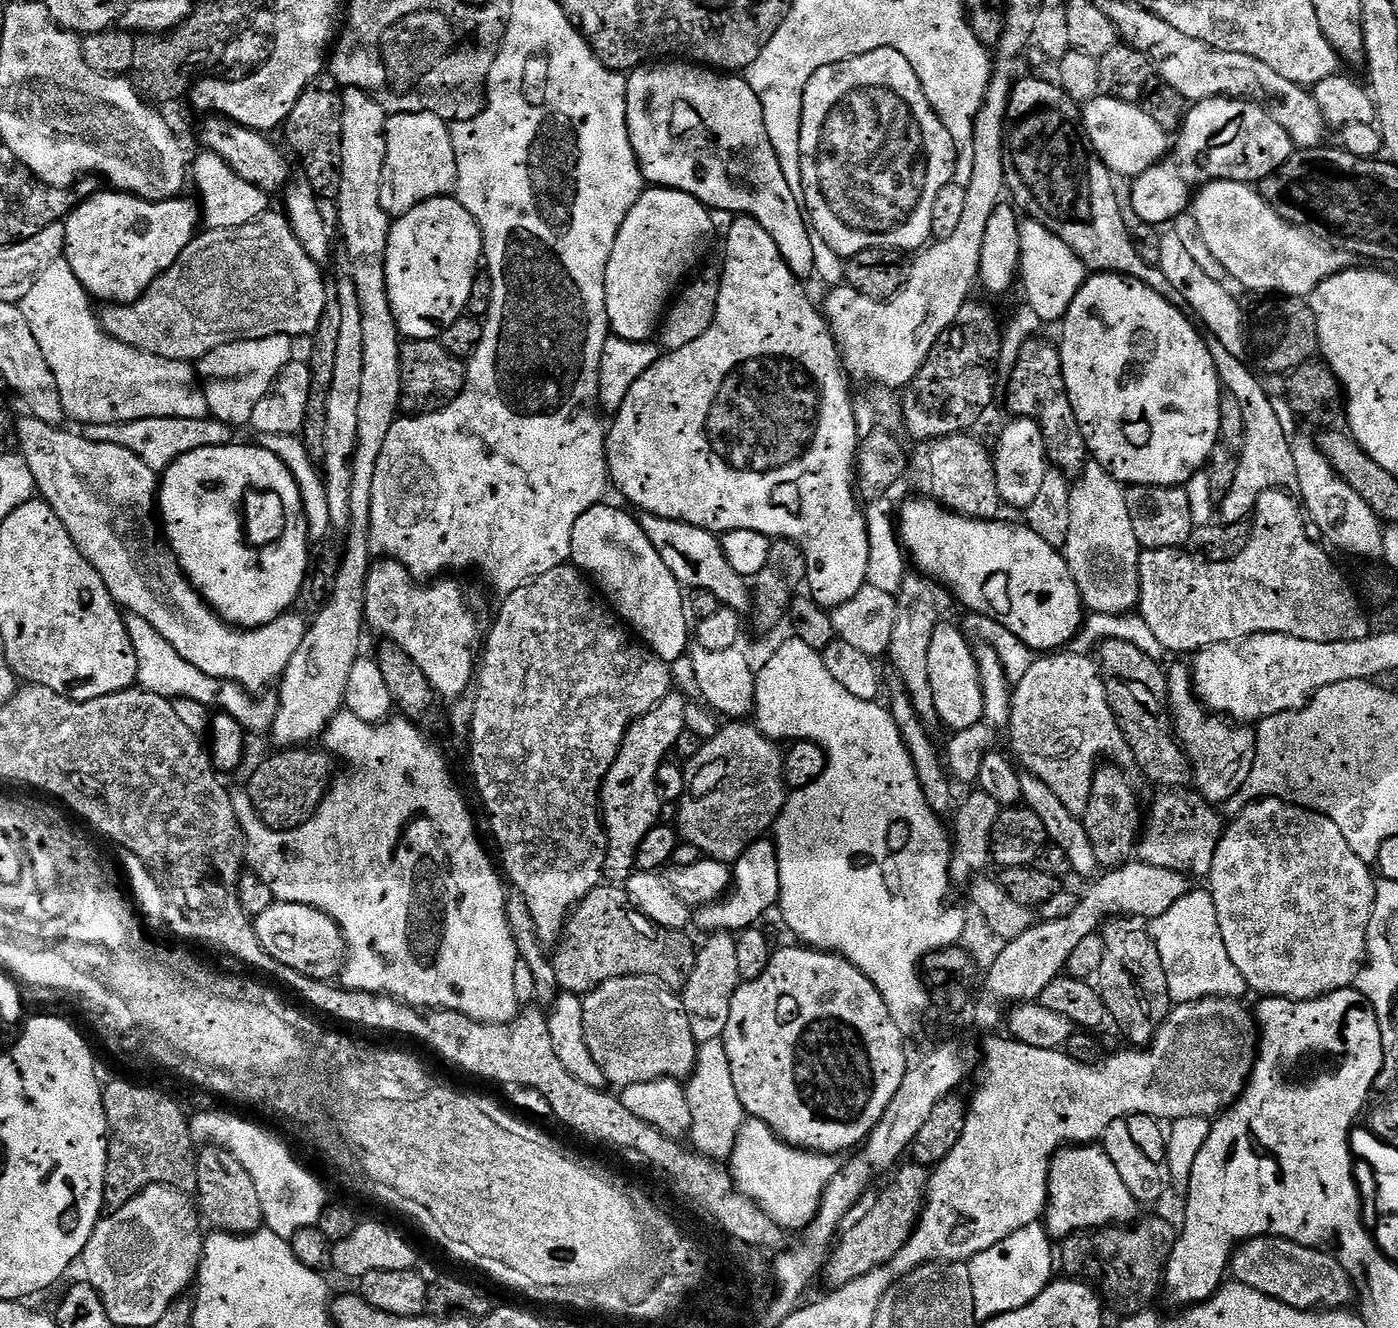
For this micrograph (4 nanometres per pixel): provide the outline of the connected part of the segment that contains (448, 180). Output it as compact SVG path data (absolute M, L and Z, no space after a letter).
M398 112L387 117L383 136L387 167L381 192L397 213L408 212L436 196L449 195L456 187L456 155L452 133L442 118L429 112Z

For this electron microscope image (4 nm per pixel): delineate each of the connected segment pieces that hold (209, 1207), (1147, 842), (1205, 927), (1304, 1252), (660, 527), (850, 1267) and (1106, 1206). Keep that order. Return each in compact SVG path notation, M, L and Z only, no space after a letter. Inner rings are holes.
M221 1151L219 1153L220 1161L217 1162L216 1168L199 1167L196 1171L195 1195L200 1195L198 1199L198 1211L205 1221L208 1220L211 1226L217 1232L227 1232L229 1236L250 1236L254 1232L261 1231L264 1224L263 1212L259 1206L258 1196L256 1194L254 1182L246 1170L239 1165L228 1152Z
M1160 790L1148 808L1148 821L1143 821L1138 836L1138 856L1143 863L1174 870L1185 878L1206 878L1214 866L1214 854L1222 835L1222 823L1215 807L1199 791Z
M1185 891L1169 909L1155 917L1150 924L1152 941L1156 943L1162 970L1170 970L1174 980L1180 980L1192 968L1208 964L1208 960L1212 960L1218 952L1226 952L1211 891L1203 891ZM1178 946L1182 946L1182 948L1178 950Z
M1256 1236L1245 1240L1232 1254L1230 1276L1235 1283L1250 1286L1291 1308L1347 1309L1348 1303L1354 1300L1352 1279L1334 1257L1280 1236Z
M643 513L639 520L646 536L652 542L652 546L658 552L658 564L662 564L658 570L646 570L646 572L670 572L676 576L677 582L685 589L697 588L700 592L712 592L716 600L725 608L730 608L736 613L744 614L750 608L749 581L737 574L727 563L717 537L693 524L682 523L678 520L663 519Z
M908 1162L908 1165L895 1169L892 1181L884 1188L884 1193L868 1208L868 1213L857 1224L845 1227L839 1233L834 1247L828 1254L822 1269L825 1289L835 1290L854 1282L854 1278L862 1278L862 1274L870 1274L870 1270L878 1270L883 1264L896 1257L898 1250L908 1244L916 1221L920 1218L920 1209L924 1202L924 1193L929 1191L929 1169L925 1165Z
M1088 1142L1081 1143L1081 1145L1081 1148L1076 1148L1077 1146L1061 1148L1050 1161L1050 1216L1052 1212L1050 1232L1053 1237L1057 1236L1056 1238L1063 1238L1072 1233L1086 1233L1089 1230L1109 1226L1128 1226L1137 1219L1137 1200L1131 1196L1130 1191L1122 1182L1122 1176L1116 1169L1111 1155L1103 1147L1100 1147L1101 1149L1092 1148L1096 1146Z

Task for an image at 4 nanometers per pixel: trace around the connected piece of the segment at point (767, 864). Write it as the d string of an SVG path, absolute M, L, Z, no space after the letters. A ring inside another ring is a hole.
M759 837L733 863L732 868L734 868L734 878L730 892L725 897L723 895L717 899L716 902L701 905L693 911L692 924L704 931L704 934L744 931L746 928L757 925L760 922L759 919L771 906L773 909L779 901L780 875L776 851L772 849L769 837Z

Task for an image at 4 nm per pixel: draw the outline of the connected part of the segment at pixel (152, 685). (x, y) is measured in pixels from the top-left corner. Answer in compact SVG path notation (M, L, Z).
M128 616L124 619L124 625L127 628L128 637L131 640L131 645L134 646L135 658L138 660L138 674L137 683L139 687L144 691L150 693L156 693L159 696L166 697L168 699L186 698L192 699L192 701L198 701L204 705L220 705L220 693L217 691L220 687L220 682L216 679L210 678L206 674L202 674L197 667L192 663L187 663L184 658L180 656L172 648L171 644L166 641L146 620L138 617Z

